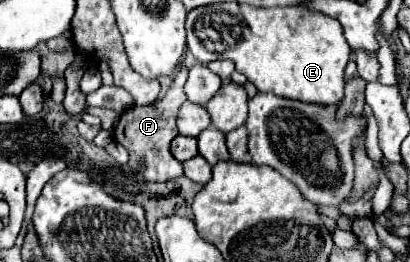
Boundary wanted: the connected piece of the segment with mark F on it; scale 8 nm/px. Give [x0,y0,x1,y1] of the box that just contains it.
[114,68,188,182]

